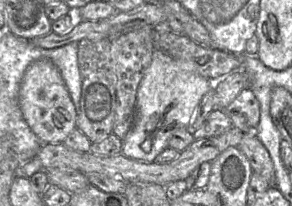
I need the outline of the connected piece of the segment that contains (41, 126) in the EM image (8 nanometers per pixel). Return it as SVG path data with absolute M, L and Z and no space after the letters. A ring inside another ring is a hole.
M49 59L37 60L26 69L20 84L19 105L28 126L43 143L63 143L77 128L74 103L59 69Z

